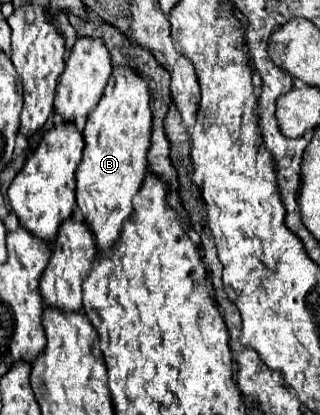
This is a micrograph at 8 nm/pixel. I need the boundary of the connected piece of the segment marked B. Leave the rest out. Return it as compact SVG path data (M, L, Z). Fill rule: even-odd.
M128 65L112 67L104 93L82 131L86 147L76 171L76 203L96 237L98 251L116 243L124 217L132 213L132 197L138 193L148 169L150 127L150 93L144 77Z

